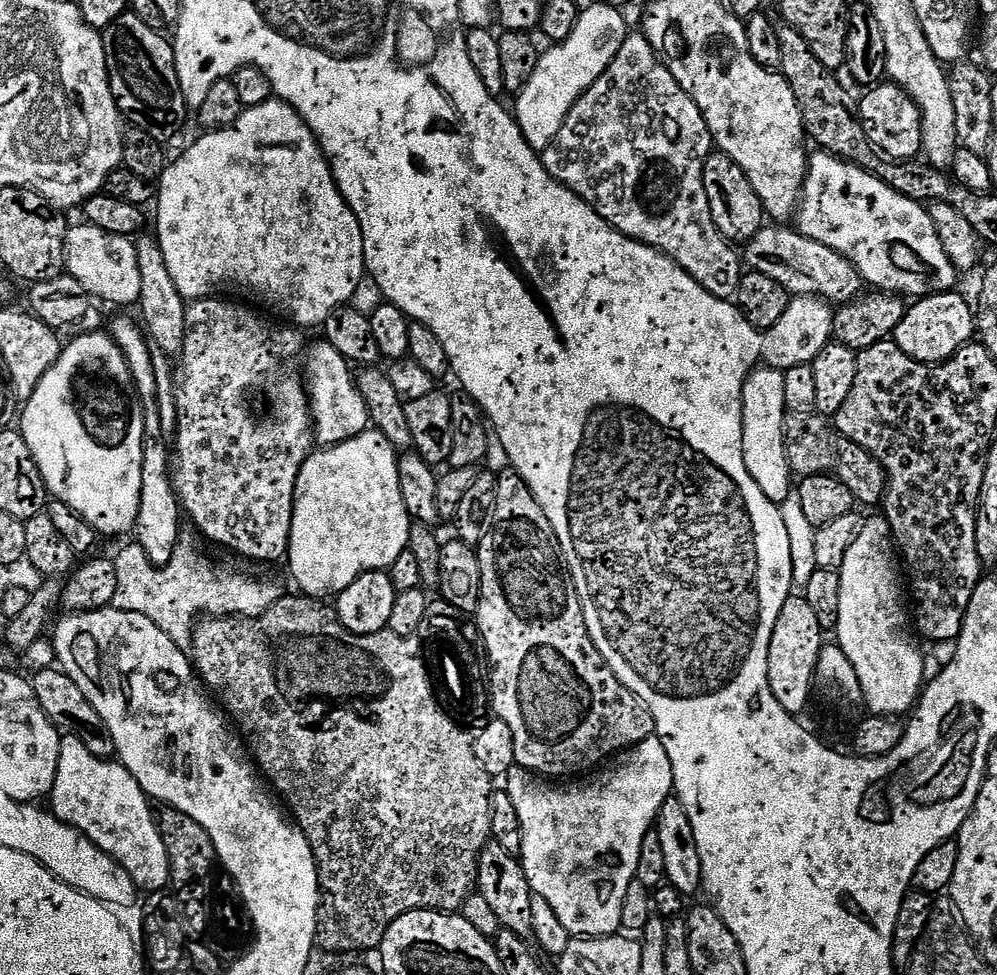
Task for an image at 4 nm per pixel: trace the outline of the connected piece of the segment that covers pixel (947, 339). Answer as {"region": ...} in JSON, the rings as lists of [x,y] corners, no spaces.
{"region":[[[953,290],[940,292],[937,296],[925,296],[917,299],[913,308],[911,305],[905,311],[902,322],[898,322],[896,327],[894,339],[907,356],[923,364],[943,364],[973,339],[977,331],[974,308],[958,293],[959,291]]]}

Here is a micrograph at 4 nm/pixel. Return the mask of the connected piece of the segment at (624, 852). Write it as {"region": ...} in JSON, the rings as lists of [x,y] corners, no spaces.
{"region":[[[654,734],[633,748],[624,749],[611,762],[583,778],[553,782],[515,766],[509,769],[506,782],[508,797],[514,802],[514,810],[518,810],[518,822],[522,826],[522,850],[518,859],[524,865],[533,893],[550,902],[569,937],[617,935],[621,931],[626,890],[630,890],[630,882],[638,878],[636,871],[644,852],[644,839],[647,836],[649,839],[662,806],[674,792],[670,754],[666,754],[666,746],[662,746],[660,737]]]}

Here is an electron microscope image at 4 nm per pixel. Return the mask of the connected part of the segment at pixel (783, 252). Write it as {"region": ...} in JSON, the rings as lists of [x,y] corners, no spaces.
{"region":[[[765,226],[749,240],[742,252],[742,260],[751,271],[774,278],[793,297],[818,296],[833,306],[849,304],[862,292],[860,272],[838,250],[814,242],[792,226]]]}

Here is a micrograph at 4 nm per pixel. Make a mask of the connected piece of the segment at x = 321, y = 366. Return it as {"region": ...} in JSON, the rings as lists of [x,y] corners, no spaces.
{"region":[[[319,342],[306,352],[306,387],[308,402],[312,405],[312,426],[317,445],[331,446],[341,444],[358,434],[369,431],[370,421],[366,402],[354,375],[353,365],[349,364],[334,346]]]}

